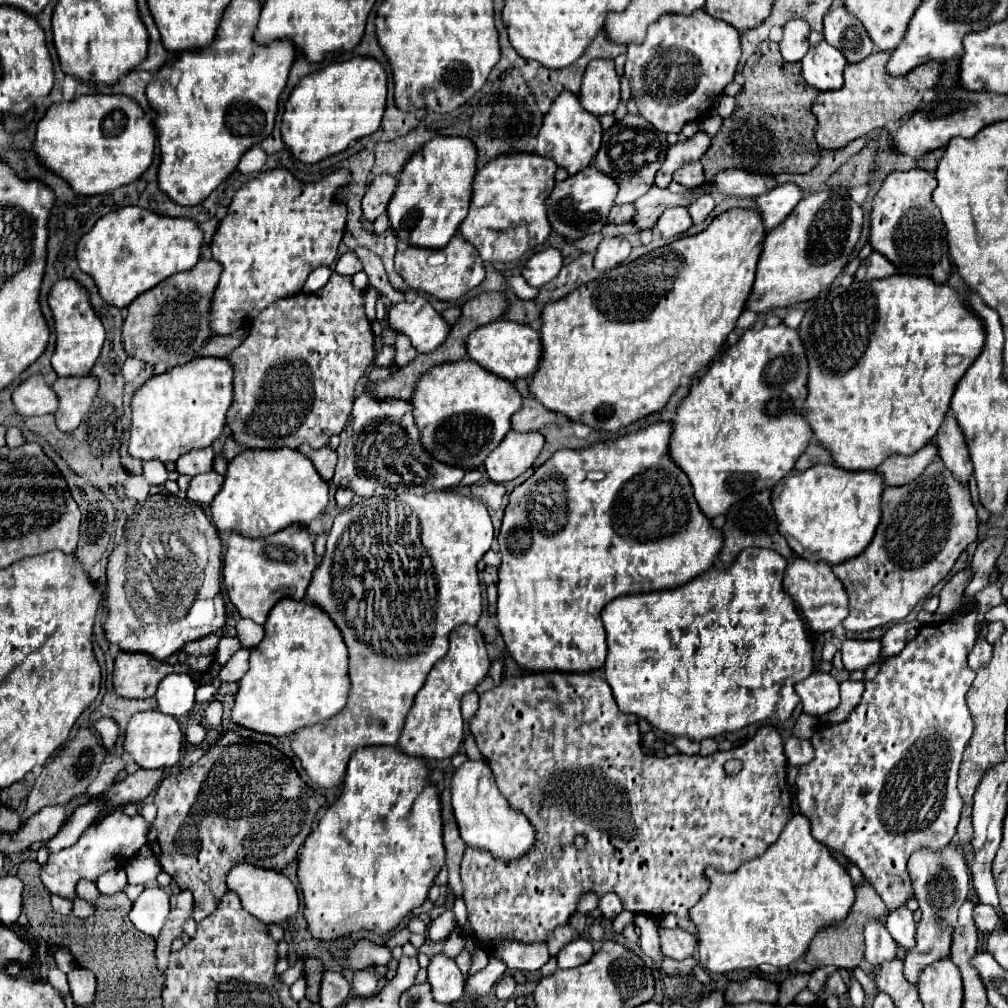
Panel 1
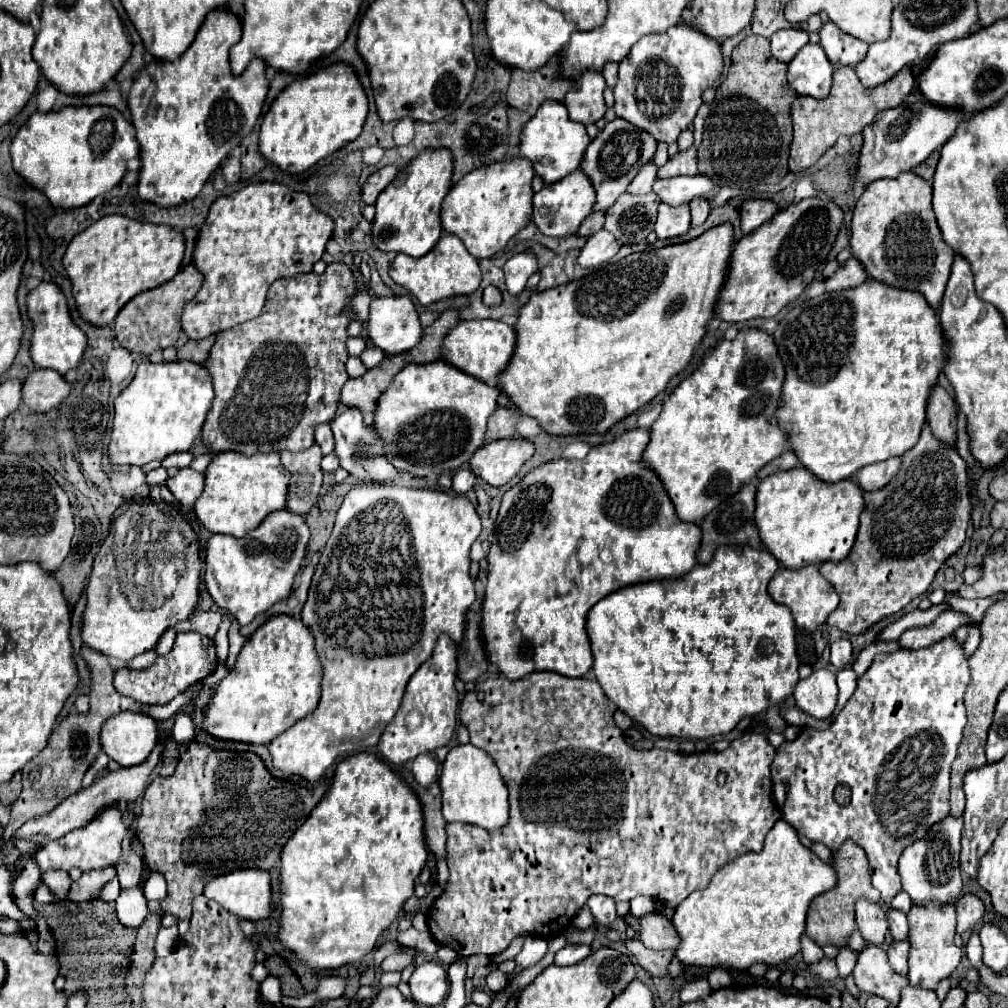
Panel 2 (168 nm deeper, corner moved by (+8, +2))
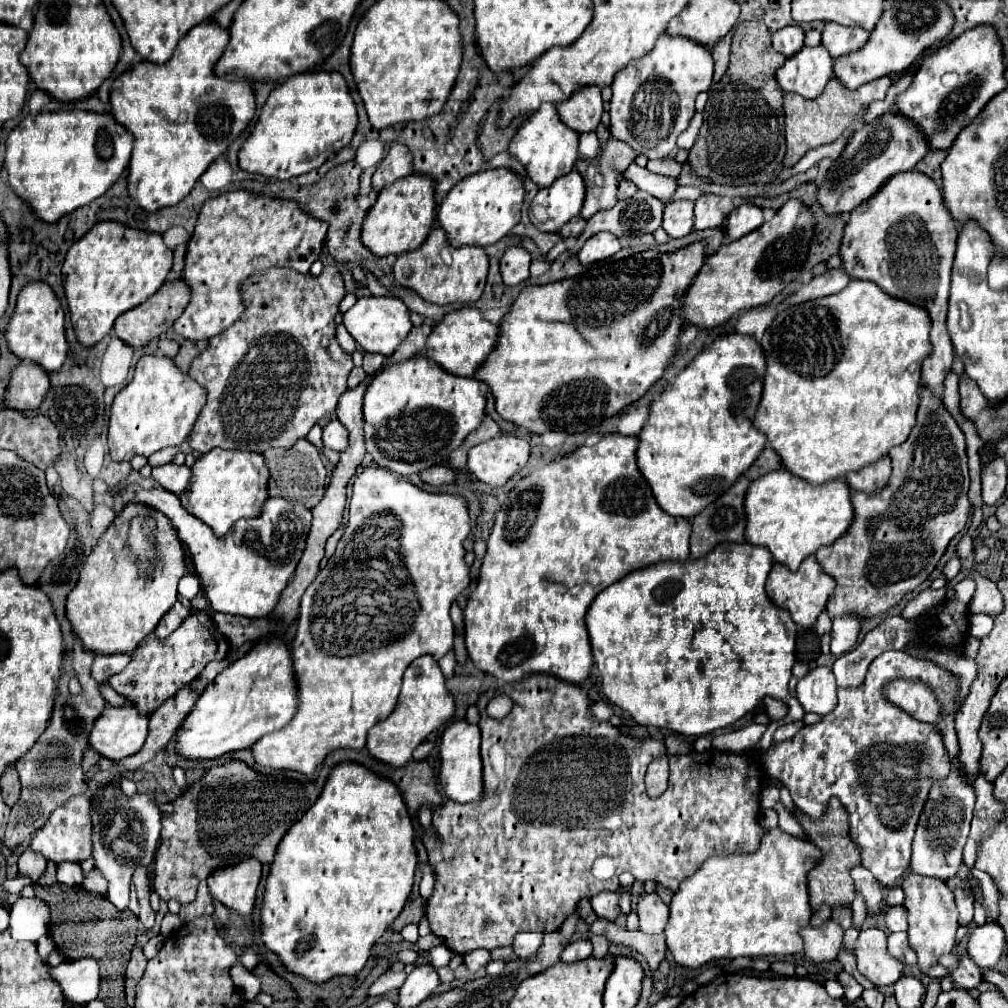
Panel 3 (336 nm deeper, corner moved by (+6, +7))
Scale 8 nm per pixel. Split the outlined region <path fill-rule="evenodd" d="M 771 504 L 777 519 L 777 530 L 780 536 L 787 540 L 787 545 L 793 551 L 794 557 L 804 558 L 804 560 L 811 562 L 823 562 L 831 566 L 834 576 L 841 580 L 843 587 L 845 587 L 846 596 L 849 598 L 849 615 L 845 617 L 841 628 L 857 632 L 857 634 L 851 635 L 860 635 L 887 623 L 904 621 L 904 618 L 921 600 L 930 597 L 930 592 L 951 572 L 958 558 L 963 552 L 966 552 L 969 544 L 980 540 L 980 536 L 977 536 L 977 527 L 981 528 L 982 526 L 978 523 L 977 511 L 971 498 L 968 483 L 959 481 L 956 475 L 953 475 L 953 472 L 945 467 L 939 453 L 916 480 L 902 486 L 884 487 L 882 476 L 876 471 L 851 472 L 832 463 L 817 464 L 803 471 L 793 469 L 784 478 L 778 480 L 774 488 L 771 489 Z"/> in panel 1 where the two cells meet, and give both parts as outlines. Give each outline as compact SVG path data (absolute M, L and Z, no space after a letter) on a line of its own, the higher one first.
M939 453L910 484L884 487L881 494L881 521L867 548L859 556L851 557L832 567L834 576L841 580L849 598L849 615L845 617L841 628L857 632L851 635L860 635L877 626L904 621L921 600L930 597L930 592L951 572L969 544L980 540L977 527L981 526L968 483L959 481L956 475L945 467Z
M832 463L817 464L803 471L793 469L771 489L771 504L777 519L777 530L780 536L787 540L794 557L811 562L823 562L831 567L836 566L851 557L859 556L872 540L881 521L883 489L882 476L876 471L851 472Z

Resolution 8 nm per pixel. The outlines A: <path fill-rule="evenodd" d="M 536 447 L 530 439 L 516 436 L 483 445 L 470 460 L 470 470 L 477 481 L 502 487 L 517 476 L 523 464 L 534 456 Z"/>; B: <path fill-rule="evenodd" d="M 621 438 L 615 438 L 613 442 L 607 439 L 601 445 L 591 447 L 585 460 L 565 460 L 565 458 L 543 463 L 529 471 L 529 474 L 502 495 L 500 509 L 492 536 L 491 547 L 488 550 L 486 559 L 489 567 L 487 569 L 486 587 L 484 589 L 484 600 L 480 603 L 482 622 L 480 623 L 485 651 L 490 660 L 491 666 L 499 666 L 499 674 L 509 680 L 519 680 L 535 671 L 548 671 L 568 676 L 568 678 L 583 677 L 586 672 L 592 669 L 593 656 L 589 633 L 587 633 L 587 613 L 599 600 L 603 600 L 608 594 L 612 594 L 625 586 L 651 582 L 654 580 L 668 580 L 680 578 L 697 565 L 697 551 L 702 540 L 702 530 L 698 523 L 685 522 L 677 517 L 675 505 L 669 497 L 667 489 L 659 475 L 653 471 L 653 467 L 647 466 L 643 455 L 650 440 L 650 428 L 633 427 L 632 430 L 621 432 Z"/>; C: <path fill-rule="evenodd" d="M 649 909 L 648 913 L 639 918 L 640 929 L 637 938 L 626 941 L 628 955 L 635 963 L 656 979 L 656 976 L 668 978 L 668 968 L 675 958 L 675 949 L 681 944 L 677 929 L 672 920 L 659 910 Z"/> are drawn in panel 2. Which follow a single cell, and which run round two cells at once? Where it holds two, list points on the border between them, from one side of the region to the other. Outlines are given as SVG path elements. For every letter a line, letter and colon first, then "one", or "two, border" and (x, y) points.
A: one
B: one
C: two, border (637, 938), (651, 949), (668, 948), (674, 950)

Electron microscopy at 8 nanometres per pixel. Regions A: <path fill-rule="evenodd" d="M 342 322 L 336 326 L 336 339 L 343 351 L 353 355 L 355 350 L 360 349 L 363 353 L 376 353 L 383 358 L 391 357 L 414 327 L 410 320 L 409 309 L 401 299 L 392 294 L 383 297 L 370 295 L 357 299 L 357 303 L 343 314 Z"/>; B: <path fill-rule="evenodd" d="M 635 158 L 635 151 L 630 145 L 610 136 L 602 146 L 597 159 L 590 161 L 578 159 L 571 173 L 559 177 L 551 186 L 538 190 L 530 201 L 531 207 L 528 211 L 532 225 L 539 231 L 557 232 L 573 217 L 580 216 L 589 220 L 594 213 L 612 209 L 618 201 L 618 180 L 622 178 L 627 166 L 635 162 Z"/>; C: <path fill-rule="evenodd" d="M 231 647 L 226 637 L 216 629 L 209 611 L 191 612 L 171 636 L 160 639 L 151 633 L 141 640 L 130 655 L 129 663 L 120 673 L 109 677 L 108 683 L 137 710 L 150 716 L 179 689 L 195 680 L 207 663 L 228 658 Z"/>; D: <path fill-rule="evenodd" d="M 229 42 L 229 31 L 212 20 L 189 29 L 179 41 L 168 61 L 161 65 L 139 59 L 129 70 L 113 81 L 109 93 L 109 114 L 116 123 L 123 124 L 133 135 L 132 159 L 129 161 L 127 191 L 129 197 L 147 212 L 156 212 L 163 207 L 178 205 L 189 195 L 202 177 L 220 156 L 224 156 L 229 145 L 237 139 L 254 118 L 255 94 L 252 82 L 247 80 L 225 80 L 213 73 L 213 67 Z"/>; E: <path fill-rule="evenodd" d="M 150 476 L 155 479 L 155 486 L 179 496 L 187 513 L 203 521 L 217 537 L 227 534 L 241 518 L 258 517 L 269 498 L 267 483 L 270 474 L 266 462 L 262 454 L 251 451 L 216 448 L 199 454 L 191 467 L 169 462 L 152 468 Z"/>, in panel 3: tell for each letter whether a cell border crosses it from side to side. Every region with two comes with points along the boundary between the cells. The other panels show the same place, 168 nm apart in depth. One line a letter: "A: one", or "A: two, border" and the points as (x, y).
A: two, border (342, 323), (350, 336), (359, 348)
B: two, border (574, 169), (580, 174), (584, 185), (584, 198), (579, 211), (580, 215)
C: one
D: one
E: two, border (190, 467), (189, 480), (184, 491), (178, 495)

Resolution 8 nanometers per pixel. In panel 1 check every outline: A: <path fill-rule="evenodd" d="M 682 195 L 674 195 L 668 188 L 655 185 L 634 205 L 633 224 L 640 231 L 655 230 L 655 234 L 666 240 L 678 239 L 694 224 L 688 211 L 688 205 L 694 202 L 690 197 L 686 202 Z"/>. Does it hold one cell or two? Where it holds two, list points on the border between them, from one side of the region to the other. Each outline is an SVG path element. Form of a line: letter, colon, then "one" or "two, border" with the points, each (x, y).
A: two, border (687, 207), (680, 205), (669, 207), (658, 218), (655, 229)

